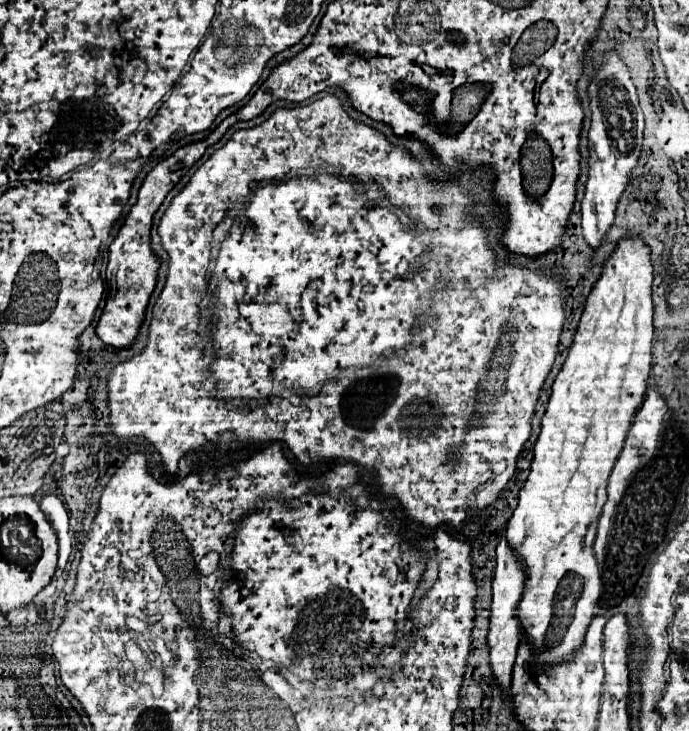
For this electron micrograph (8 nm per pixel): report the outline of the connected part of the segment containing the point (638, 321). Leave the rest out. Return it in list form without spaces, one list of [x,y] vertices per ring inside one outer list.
[[[625,235],[623,239],[619,239],[619,243],[615,243],[611,255],[607,257],[601,275],[597,279],[597,283],[593,285],[589,297],[587,297],[587,307],[583,309],[579,327],[575,331],[575,339],[569,347],[569,355],[559,371],[559,375],[555,377],[553,389],[551,389],[551,397],[547,403],[547,411],[543,415],[541,421],[541,433],[537,437],[535,449],[533,449],[533,461],[531,461],[531,473],[523,485],[523,489],[519,491],[519,505],[513,511],[513,517],[509,519],[507,525],[507,543],[517,551],[519,559],[523,559],[525,571],[527,571],[527,583],[525,583],[525,593],[523,599],[519,603],[517,609],[517,617],[521,621],[521,629],[525,631],[525,635],[529,637],[529,641],[533,643],[533,647],[537,649],[537,661],[543,665],[551,665],[551,663],[559,663],[563,659],[567,659],[567,655],[571,655],[575,649],[581,647],[585,631],[591,623],[591,619],[597,615],[599,609],[599,597],[601,597],[601,573],[599,573],[599,565],[597,559],[593,555],[593,541],[595,541],[595,533],[597,533],[597,521],[601,515],[601,509],[607,501],[607,479],[609,473],[615,465],[615,459],[621,453],[623,441],[627,437],[633,413],[637,411],[639,403],[643,401],[643,395],[647,393],[647,383],[649,383],[649,371],[651,371],[651,347],[653,347],[653,335],[655,335],[655,327],[653,327],[653,303],[651,303],[651,287],[653,287],[653,265],[651,265],[651,251],[649,247],[643,243],[643,237],[639,235]]]

